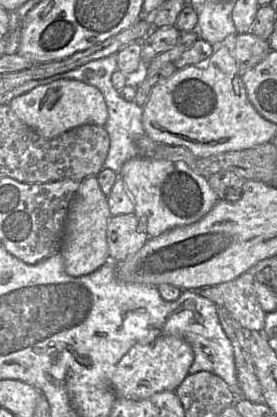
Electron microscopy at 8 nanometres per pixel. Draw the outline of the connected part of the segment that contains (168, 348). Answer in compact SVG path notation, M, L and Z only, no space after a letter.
M161 336L148 343L135 344L117 363L112 385L117 398L146 399L163 391L175 391L189 374L194 360L191 346L175 336Z

